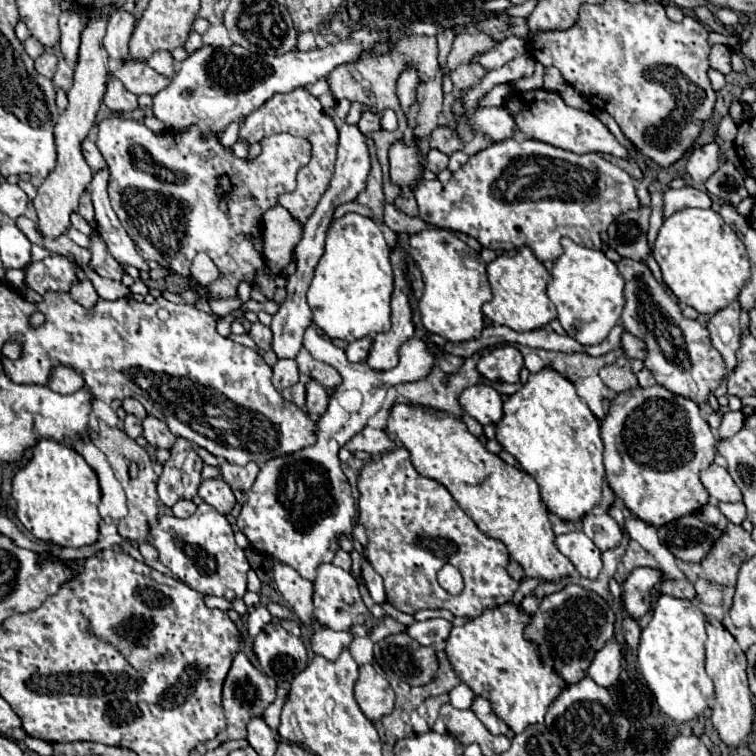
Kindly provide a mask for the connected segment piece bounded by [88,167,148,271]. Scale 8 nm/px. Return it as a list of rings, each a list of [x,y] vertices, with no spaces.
[[[108,167],[96,171],[94,179],[92,179],[90,187],[88,187],[92,203],[94,203],[94,209],[96,209],[98,233],[104,239],[104,243],[108,245],[108,249],[110,249],[110,253],[112,253],[112,257],[116,261],[134,265],[140,271],[148,271],[146,261],[136,253],[134,241],[128,237],[128,233],[124,231],[124,227],[120,225],[116,213],[110,207],[110,199],[108,199],[108,191],[106,191],[108,177],[110,177]]]

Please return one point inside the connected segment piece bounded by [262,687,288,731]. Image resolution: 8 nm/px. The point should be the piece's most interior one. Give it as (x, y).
(272, 714)

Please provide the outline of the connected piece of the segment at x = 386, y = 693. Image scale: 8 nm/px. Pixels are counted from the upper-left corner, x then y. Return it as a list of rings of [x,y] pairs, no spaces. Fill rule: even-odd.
[[[372,663],[360,667],[354,695],[362,713],[370,721],[378,721],[380,717],[388,715],[394,707],[394,691],[390,683],[372,667]]]

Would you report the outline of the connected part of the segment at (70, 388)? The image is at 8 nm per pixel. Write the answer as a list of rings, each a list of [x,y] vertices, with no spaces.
[[[68,367],[52,369],[52,377],[50,377],[50,383],[48,383],[48,387],[56,393],[74,393],[74,391],[82,389],[84,385],[86,385],[84,379]]]

